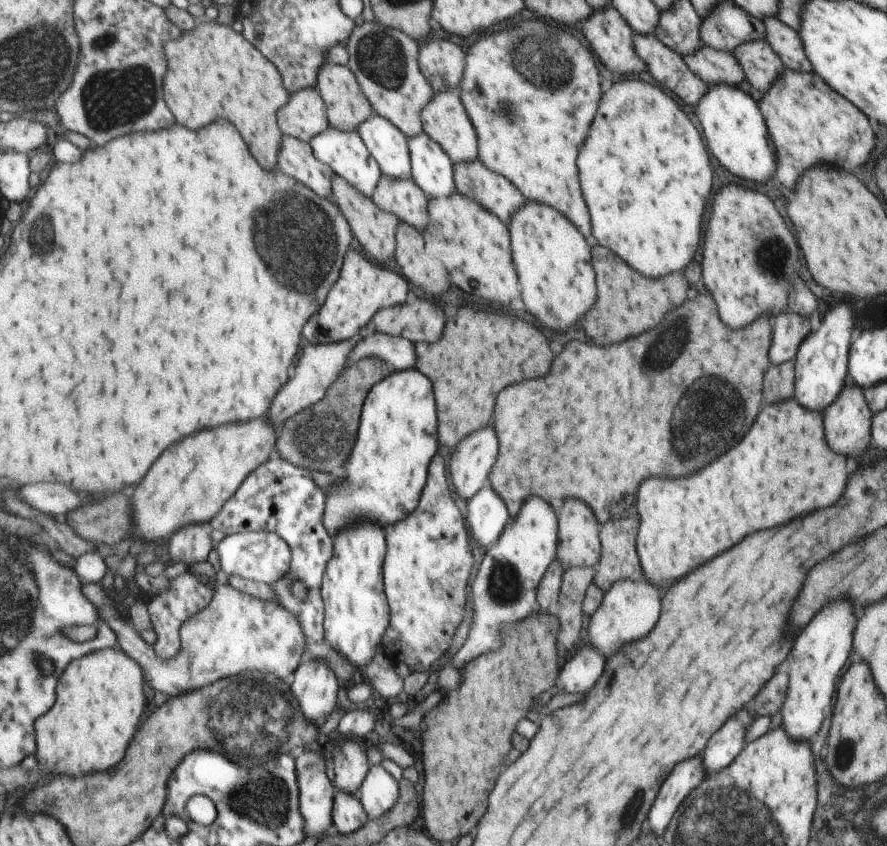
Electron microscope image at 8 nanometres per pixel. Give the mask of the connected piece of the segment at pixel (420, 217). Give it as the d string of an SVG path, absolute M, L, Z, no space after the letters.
M383 174L370 198L379 210L394 213L411 228L422 232L430 226L429 201L411 177L397 180Z

